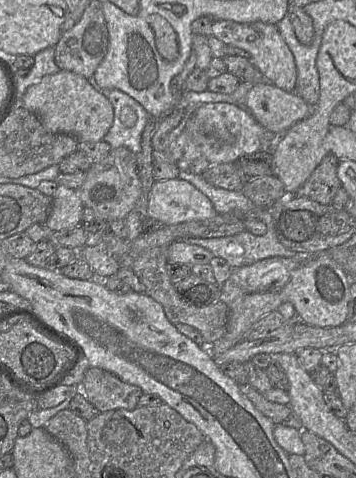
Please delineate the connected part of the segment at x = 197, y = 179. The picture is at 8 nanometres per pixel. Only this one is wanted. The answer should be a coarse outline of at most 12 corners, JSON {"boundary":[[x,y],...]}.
{"boundary":[[180,171],[218,214],[244,216],[256,207],[241,191],[209,184],[202,175]]}

